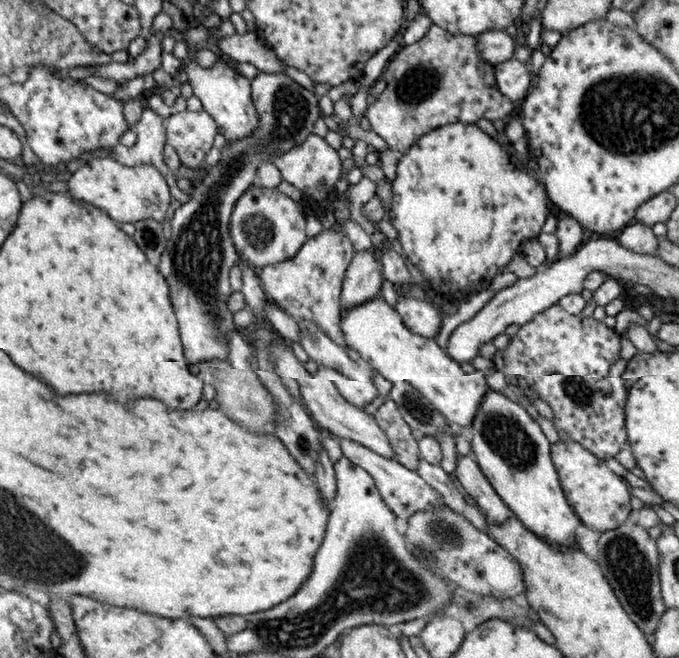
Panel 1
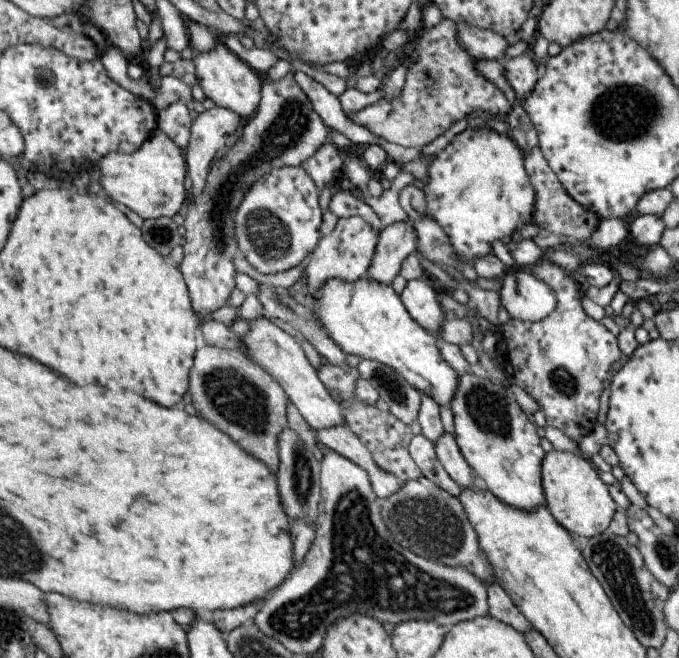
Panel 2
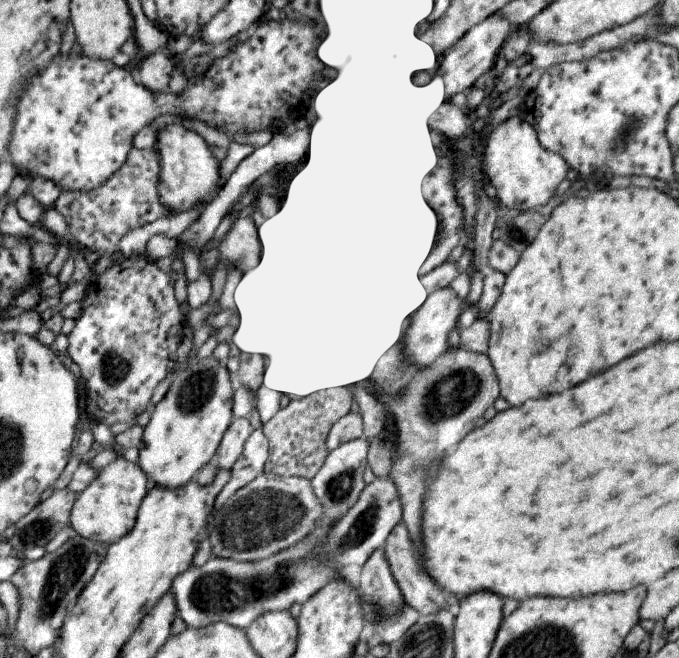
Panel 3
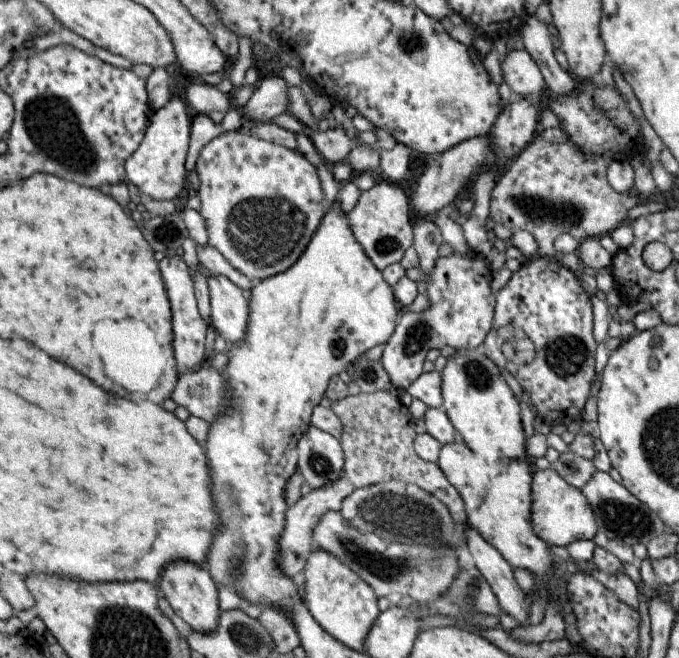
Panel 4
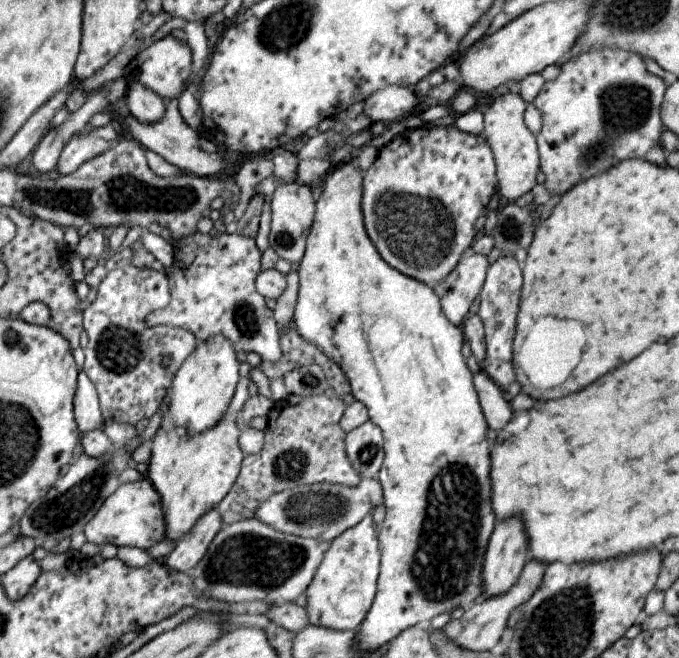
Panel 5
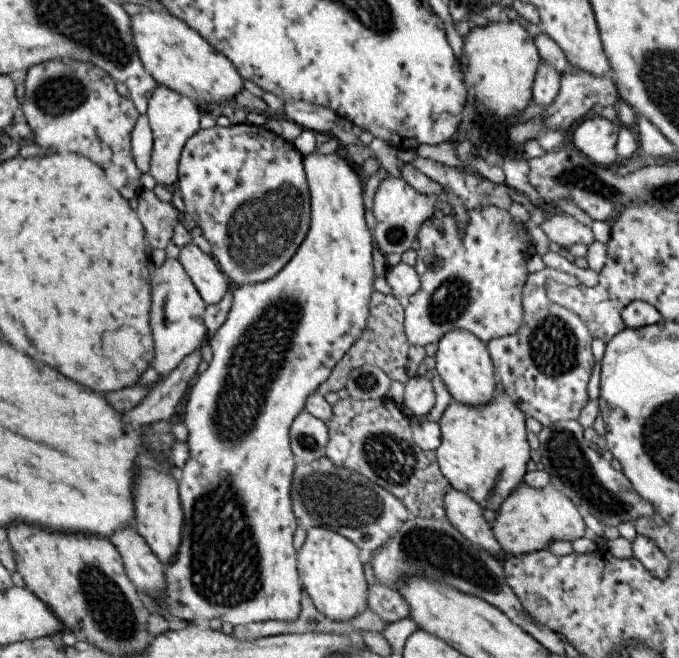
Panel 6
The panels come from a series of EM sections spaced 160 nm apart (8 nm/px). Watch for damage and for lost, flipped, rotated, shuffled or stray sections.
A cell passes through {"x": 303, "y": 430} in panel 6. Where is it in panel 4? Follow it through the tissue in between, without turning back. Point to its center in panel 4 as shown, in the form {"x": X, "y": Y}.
{"x": 319, "y": 456}

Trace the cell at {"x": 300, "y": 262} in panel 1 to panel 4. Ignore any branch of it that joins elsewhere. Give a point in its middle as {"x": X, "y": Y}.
{"x": 381, "y": 222}

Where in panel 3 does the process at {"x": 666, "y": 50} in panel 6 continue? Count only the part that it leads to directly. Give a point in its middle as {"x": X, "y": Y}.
{"x": 0, "y": 19}

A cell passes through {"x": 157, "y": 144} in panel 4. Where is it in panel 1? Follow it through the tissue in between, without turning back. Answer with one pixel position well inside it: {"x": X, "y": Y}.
{"x": 128, "y": 195}

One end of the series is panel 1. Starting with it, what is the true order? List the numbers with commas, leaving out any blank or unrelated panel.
1, 2, 3, 4, 5, 6

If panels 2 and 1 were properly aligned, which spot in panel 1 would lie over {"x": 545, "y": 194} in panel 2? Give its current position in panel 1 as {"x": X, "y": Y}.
{"x": 536, "y": 194}

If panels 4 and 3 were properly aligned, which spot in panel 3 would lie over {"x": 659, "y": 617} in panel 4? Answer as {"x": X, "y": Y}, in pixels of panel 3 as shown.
{"x": 19, "y": 617}

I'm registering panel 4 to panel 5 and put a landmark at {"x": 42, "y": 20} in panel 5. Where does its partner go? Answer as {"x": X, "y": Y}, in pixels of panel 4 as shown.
{"x": 636, "y": 20}

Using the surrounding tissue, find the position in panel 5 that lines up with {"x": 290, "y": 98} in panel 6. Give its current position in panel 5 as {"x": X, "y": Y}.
{"x": 388, "y": 98}

